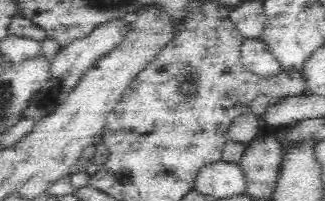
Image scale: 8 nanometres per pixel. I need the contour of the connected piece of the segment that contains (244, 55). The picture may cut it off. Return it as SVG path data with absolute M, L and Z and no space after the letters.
M244 40L240 48L242 63L249 69L249 72L267 80L273 80L281 76L283 67L281 61L269 51L262 40Z

